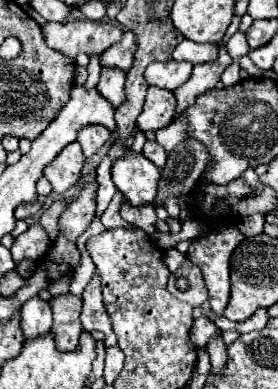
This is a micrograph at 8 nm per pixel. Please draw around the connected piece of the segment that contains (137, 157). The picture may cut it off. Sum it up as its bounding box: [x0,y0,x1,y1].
[112,148,160,206]

